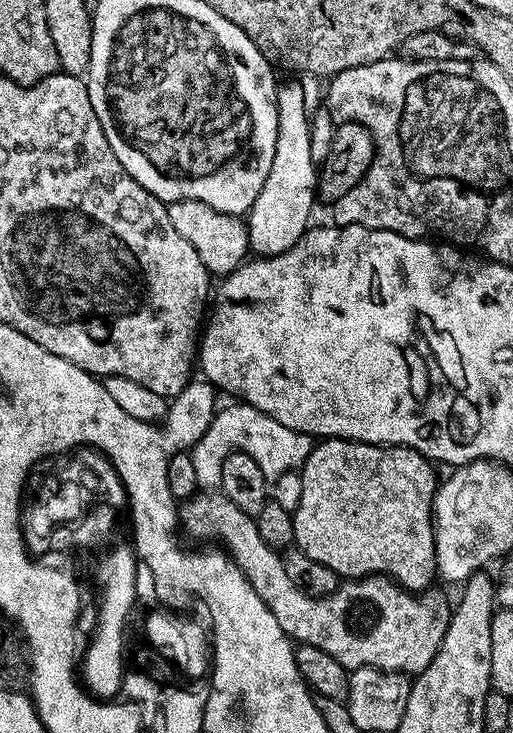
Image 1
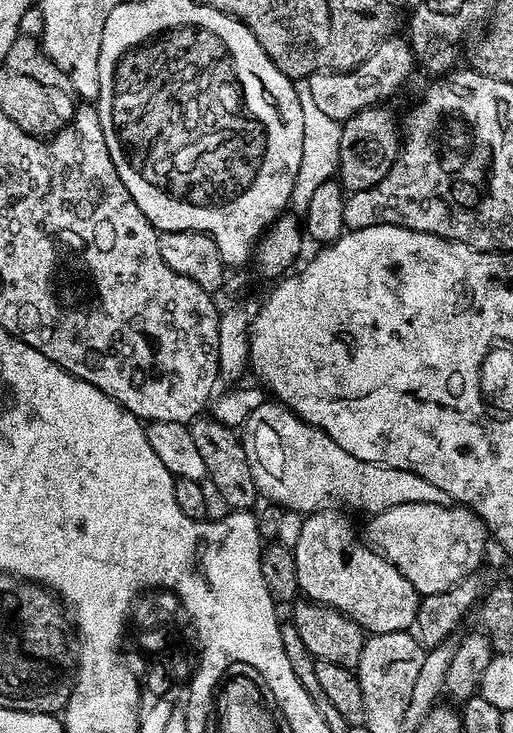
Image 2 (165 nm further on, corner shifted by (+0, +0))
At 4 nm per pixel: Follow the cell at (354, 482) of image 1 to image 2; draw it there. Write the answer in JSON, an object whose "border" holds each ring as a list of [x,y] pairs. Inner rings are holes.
{"border":[[[329,506],[303,517],[302,532],[294,549],[300,592],[316,604],[337,608],[358,622],[365,633],[409,631],[416,623],[421,595],[386,557],[356,537],[343,514]]]}

